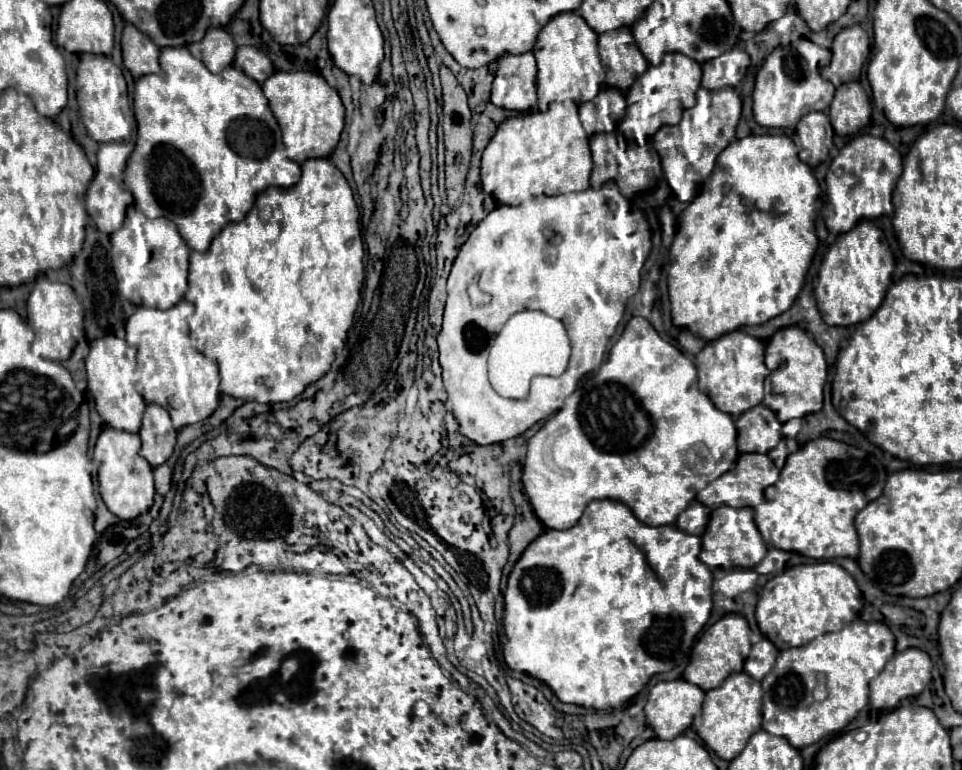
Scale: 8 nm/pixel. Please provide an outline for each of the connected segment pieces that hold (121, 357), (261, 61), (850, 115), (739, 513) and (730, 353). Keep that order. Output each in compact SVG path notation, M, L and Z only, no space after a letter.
M107 334L103 338L97 338L91 342L91 350L85 358L85 370L87 370L87 382L89 392L95 398L95 406L99 416L115 430L125 432L139 432L145 400L135 390L135 348L127 346L125 340Z
M239 46L235 54L235 66L241 68L257 84L263 84L275 70L271 60L253 46Z
M847 82L837 88L829 118L839 136L853 136L871 124L872 104L859 82Z
M719 506L711 512L711 520L703 534L703 550L699 556L709 568L755 568L763 560L765 552L767 546L755 526L753 508Z
M741 330L723 334L723 338L717 338L715 342L707 342L695 358L699 370L699 390L703 390L721 412L727 412L731 416L739 416L745 410L761 404L763 380L767 376L763 350L765 346L761 340Z

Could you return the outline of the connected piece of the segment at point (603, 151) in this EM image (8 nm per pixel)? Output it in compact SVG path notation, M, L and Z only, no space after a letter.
M621 122L618 124L617 131L614 131L612 133L599 133L599 134L595 134L594 136L591 136L590 151L591 151L591 156L592 156L592 160L593 160L593 169L591 172L591 186L593 188L601 188L601 186L603 186L603 184L605 184L609 181L613 181L619 187L621 194L623 194L623 196L631 199L634 197L634 195L636 195L638 193L642 193L642 192L647 192L647 190L649 190L649 188L653 188L653 186L655 186L655 184L657 184L657 180L659 180L659 178L662 176L661 160L660 160L659 155L653 150L652 146L649 146L649 145L643 146L643 148L635 148L635 146L634 146L633 154L626 153L628 146L627 146L627 142L625 142L625 138L623 138L623 134L621 134L621 132L619 130L620 124L621 124Z

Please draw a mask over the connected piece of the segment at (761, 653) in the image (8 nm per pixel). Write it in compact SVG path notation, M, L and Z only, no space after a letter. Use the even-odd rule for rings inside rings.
M763 638L761 642L757 642L751 648L751 654L747 656L747 662L745 662L743 670L749 676L753 676L755 680L761 680L775 666L777 654L779 654L779 650L773 646L773 642L767 640L767 638Z

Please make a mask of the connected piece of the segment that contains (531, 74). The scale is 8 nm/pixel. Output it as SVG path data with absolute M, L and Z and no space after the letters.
M531 52L525 54L503 54L497 60L499 68L493 80L493 90L491 90L491 102L499 108L505 110L519 110L519 112L527 112L527 110L535 110L537 106L537 62L535 56Z

